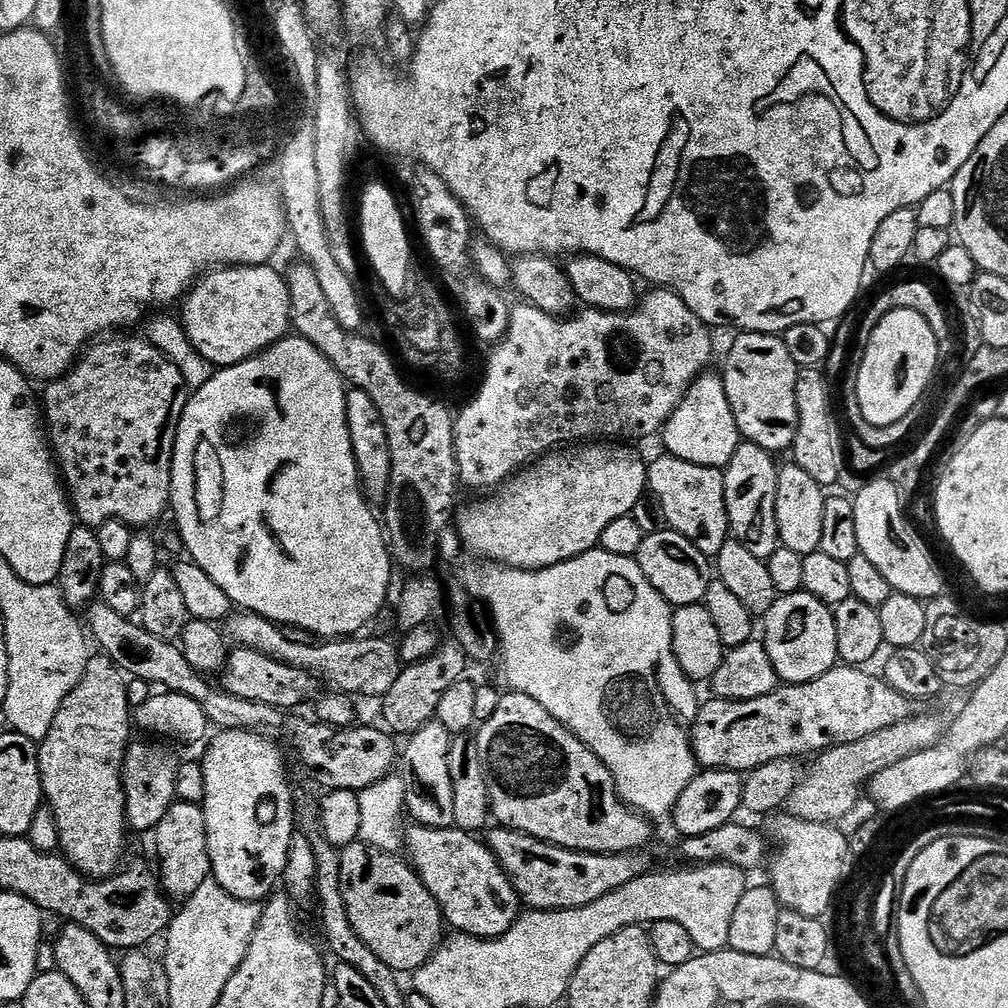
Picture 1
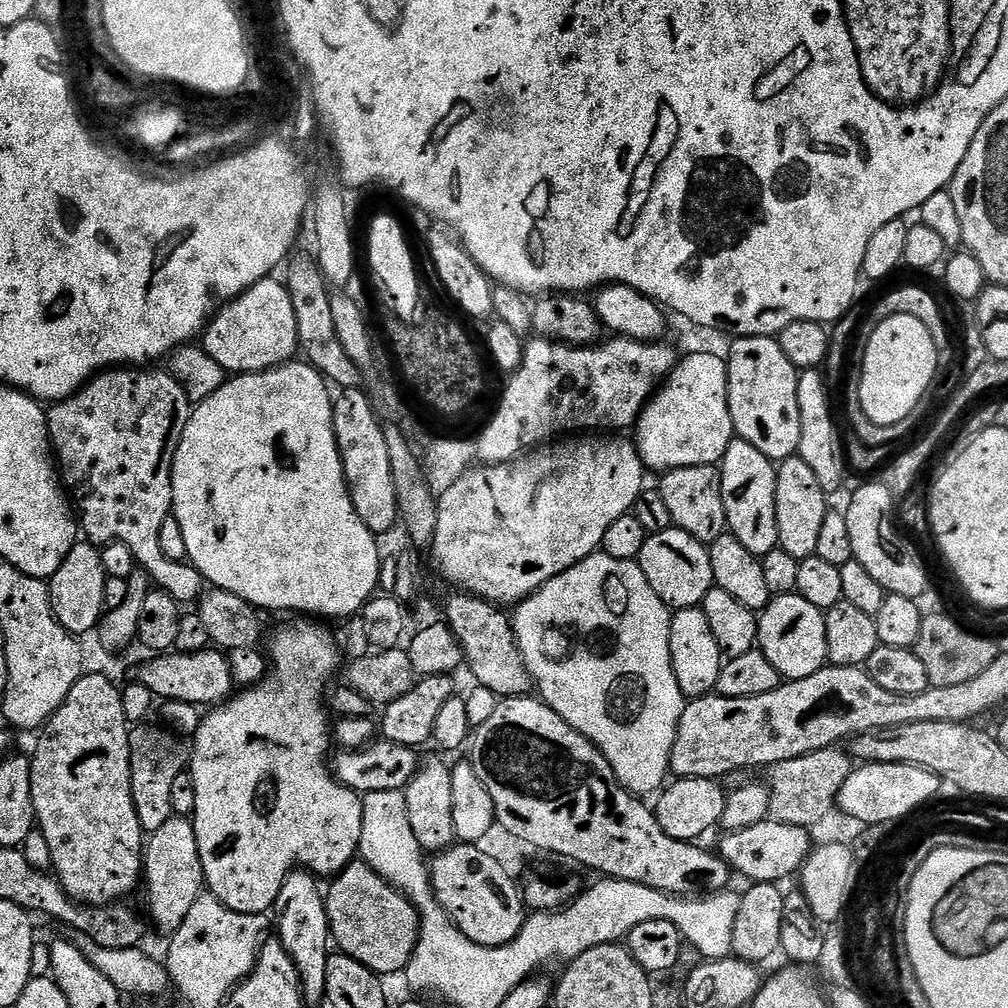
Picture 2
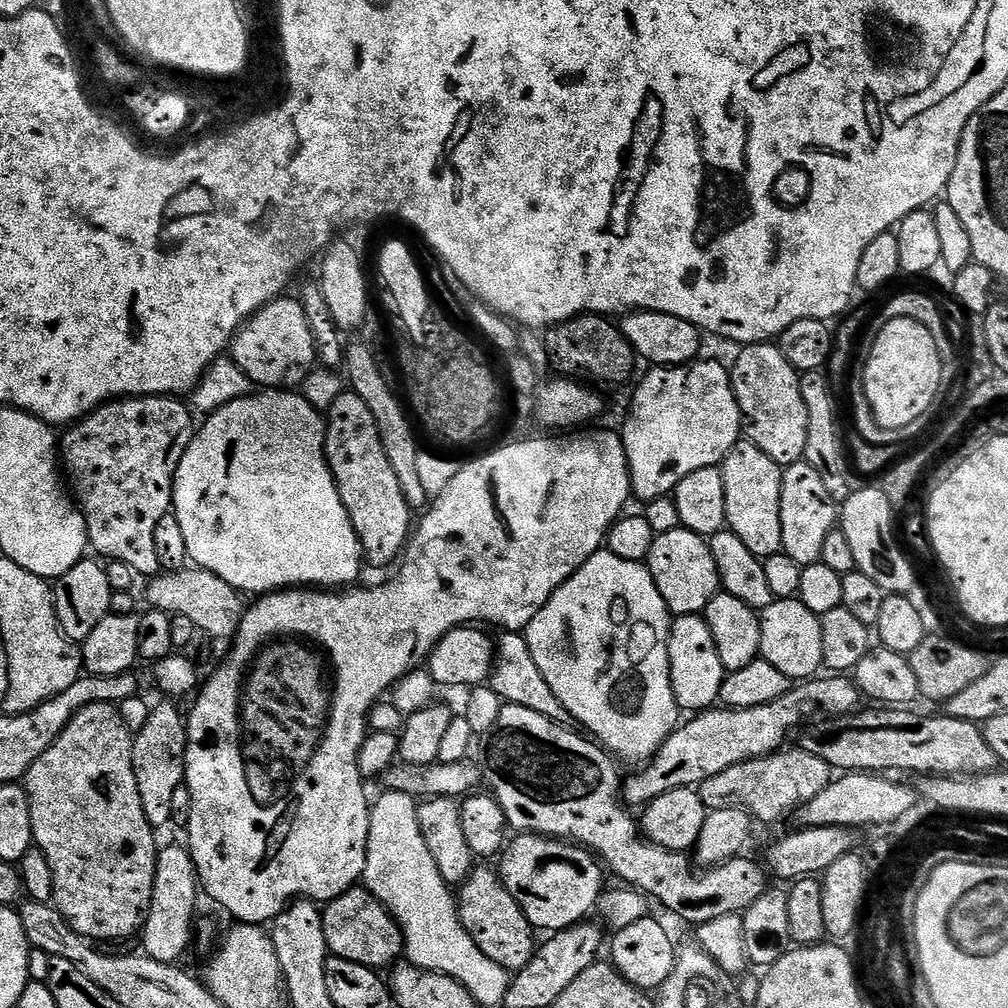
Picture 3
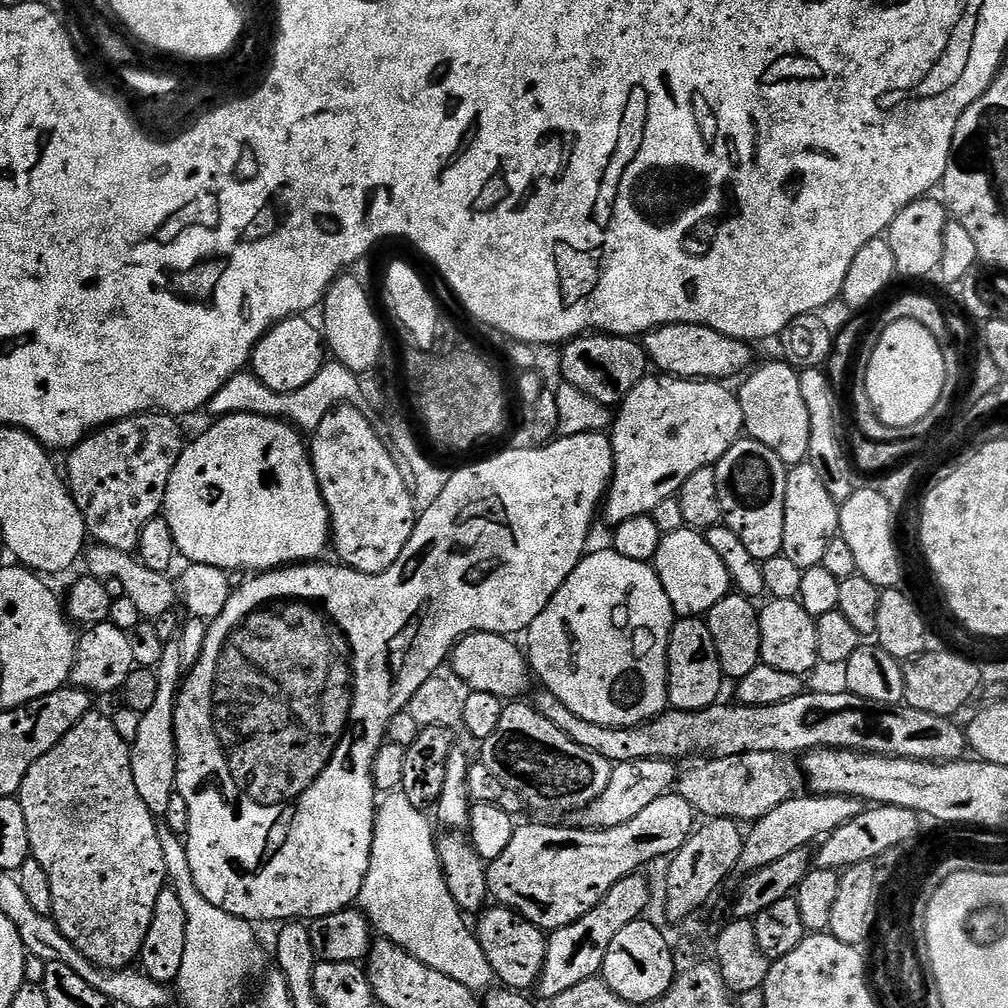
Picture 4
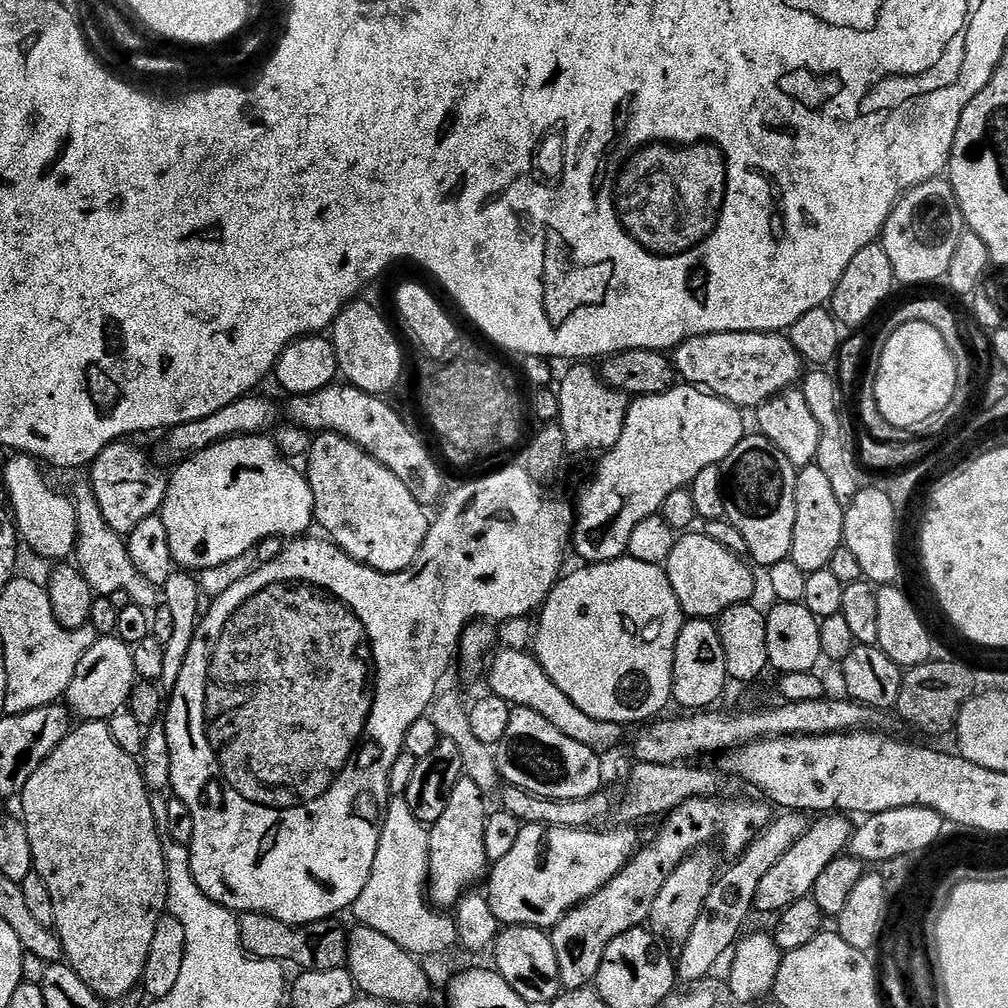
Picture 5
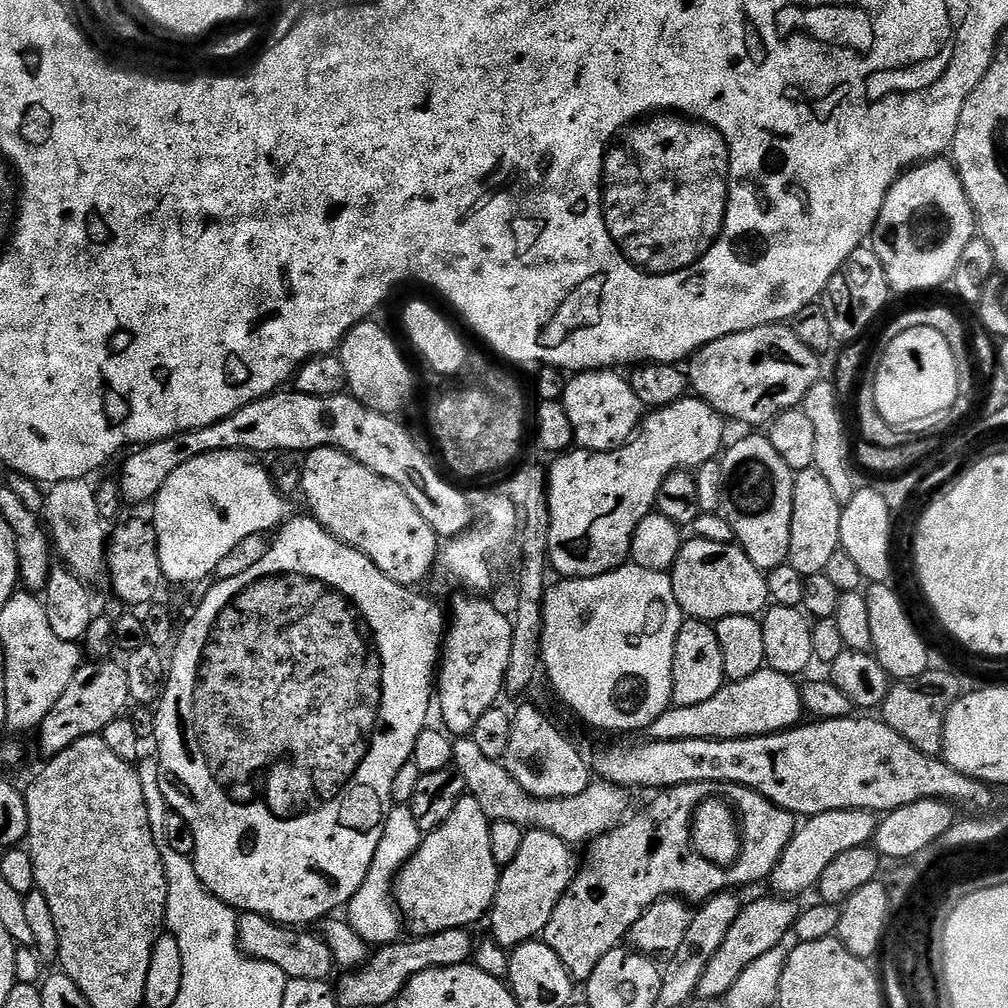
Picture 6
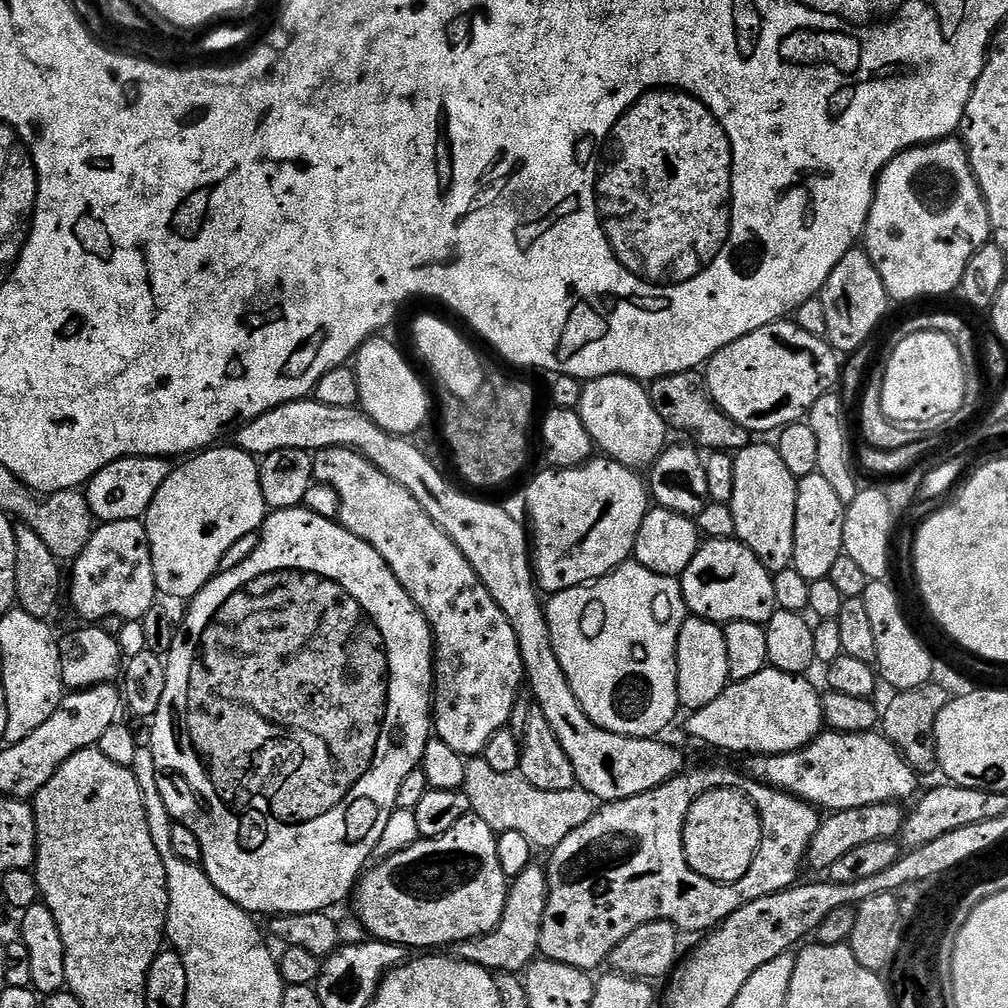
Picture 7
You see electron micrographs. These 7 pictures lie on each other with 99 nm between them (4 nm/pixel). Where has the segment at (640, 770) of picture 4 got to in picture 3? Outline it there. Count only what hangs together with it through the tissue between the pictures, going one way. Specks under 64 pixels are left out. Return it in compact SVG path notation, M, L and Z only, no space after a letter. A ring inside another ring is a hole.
M824 674L797 683L786 694L782 694L782 698L762 706L713 706L697 712L671 732L664 745L643 765L644 773L641 776L623 777L622 799L628 806L646 806L662 794L670 794L670 790L696 788L706 778L714 778L714 774L722 774L722 770L730 770L730 766L738 762L781 751L789 743L788 735L792 731L795 733L801 726L817 718L844 716L847 712L857 711L861 707L860 700L862 693L855 679L844 674Z

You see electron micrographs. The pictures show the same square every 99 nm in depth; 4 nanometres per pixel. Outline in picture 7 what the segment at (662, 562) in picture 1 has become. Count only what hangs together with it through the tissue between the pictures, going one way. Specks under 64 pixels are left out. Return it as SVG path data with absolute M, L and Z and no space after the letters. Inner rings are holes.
M705 539L679 581L684 605L691 615L721 626L730 622L767 625L768 619L778 610L772 577L773 573L768 572L766 566L762 566L755 554L739 540Z

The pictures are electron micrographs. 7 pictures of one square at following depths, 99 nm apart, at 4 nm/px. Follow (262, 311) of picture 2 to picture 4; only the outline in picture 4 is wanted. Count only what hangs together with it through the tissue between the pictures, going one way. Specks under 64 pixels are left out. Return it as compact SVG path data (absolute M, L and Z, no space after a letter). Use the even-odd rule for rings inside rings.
M292 316L288 320L278 322L261 338L257 344L250 371L256 375L270 390L279 392L293 392L302 390L310 382L314 382L314 376L322 370L326 362L326 341L321 329L316 328L304 316Z

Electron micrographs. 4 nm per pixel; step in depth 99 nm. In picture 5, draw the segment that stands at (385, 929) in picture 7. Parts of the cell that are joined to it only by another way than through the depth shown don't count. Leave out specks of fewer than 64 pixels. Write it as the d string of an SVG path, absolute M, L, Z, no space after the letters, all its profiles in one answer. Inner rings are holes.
M461 776L454 786L450 798L446 802L446 811L442 813L442 818L438 818L436 824L431 825L428 834L428 883L426 885L426 895L433 905L440 910L448 910L456 905L464 893L475 889L476 884L485 879L489 871L490 862L486 858L486 841L482 839L486 834L486 822L488 821L489 805L484 805L486 793L474 782L470 782L468 776Z

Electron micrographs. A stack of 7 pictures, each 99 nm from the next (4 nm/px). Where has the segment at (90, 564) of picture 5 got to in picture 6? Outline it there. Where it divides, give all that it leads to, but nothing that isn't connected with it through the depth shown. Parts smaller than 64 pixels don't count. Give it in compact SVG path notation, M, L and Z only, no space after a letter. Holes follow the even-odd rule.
M82 479L51 485L47 489L48 501L44 504L42 520L54 545L55 555L77 578L89 586L95 586L108 575L110 527L108 528L108 520L100 509L100 500L88 483L87 479Z

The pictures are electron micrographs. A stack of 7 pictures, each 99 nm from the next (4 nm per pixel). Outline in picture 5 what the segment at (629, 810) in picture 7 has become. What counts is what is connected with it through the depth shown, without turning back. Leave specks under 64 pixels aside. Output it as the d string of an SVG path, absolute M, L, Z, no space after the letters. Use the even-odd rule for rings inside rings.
M695 796L667 813L663 817L664 825L660 833L649 844L647 841L628 861L627 866L610 878L606 886L602 886L602 890L570 910L551 929L554 954L558 954L558 974L565 989L587 988L595 981L602 966L602 954L606 954L606 946L614 942L618 934L626 934L626 930L641 927L647 921L654 898L658 898L658 890L662 890L666 878L674 874L676 867L691 852L705 847L708 841L704 840L720 836L727 859L737 860L748 849L750 842L754 842L754 838L758 838L761 830L774 819L773 809L759 799L724 799Z

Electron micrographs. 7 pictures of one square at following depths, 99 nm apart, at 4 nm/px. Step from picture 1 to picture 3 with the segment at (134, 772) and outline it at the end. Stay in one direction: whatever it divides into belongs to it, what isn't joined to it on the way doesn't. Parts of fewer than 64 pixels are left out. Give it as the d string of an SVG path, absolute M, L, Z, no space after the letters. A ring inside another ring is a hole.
M171 701L151 709L146 724L133 737L134 772L138 779L138 792L142 795L142 806L153 829L168 826L172 820L172 797L176 788L183 785L185 750L188 747L187 723Z

